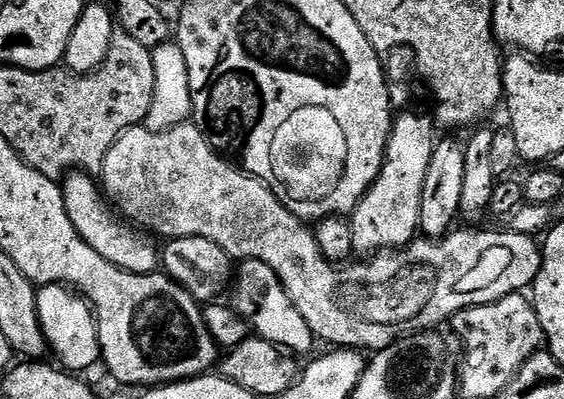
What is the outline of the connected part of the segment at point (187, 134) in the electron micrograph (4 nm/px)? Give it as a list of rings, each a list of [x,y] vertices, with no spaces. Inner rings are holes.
[[[191,122],[178,124],[176,128],[170,128],[164,132],[150,132],[146,126],[130,128],[121,133],[117,138],[117,142],[113,142],[109,154],[105,154],[105,162],[101,173],[101,188],[105,193],[106,199],[113,205],[114,211],[124,221],[134,221],[140,229],[146,230],[148,233],[156,232],[159,236],[165,236],[164,238],[200,236],[201,238],[209,239],[210,242],[215,242],[225,254],[231,257],[232,261],[260,260],[265,262],[265,266],[269,266],[269,270],[273,270],[273,274],[277,274],[281,286],[285,286],[285,290],[289,294],[293,306],[297,306],[301,318],[305,318],[305,322],[309,322],[309,330],[315,335],[316,341],[323,343],[324,340],[327,346],[338,346],[343,350],[366,350],[368,353],[374,354],[383,348],[387,348],[401,336],[424,330],[435,330],[440,327],[438,324],[446,325],[451,317],[457,315],[461,310],[476,308],[489,302],[497,302],[514,292],[523,292],[530,289],[537,278],[539,267],[543,264],[543,253],[536,237],[506,230],[500,230],[500,232],[459,232],[460,230],[452,230],[446,236],[441,237],[440,240],[416,238],[406,248],[384,250],[374,253],[370,258],[359,258],[359,261],[356,259],[354,262],[338,264],[323,257],[315,241],[314,231],[304,221],[297,219],[267,189],[267,185],[262,184],[255,176],[248,176],[246,172],[240,170],[236,165],[235,169],[233,165],[226,164],[223,159],[224,157],[216,152],[208,140],[203,137],[201,130],[196,128],[194,123]]]

